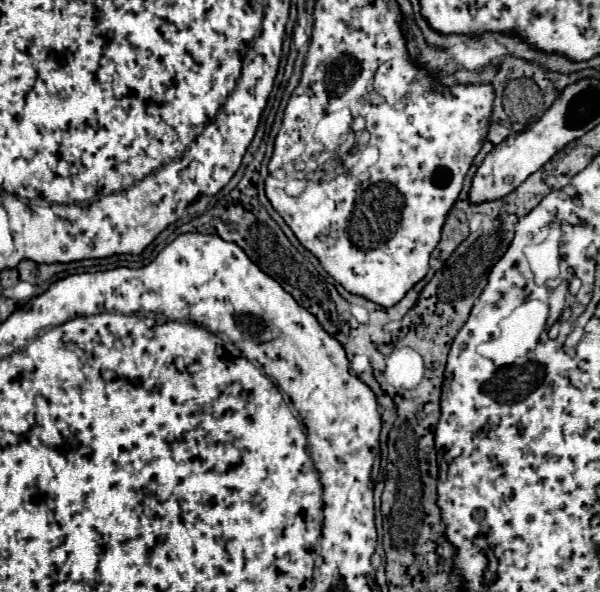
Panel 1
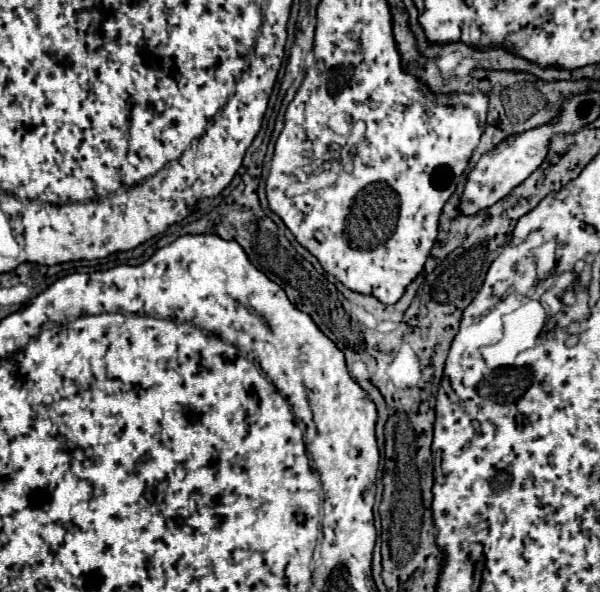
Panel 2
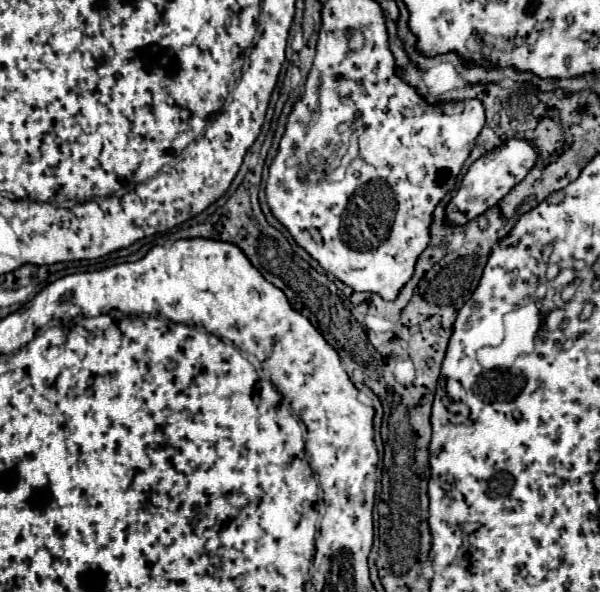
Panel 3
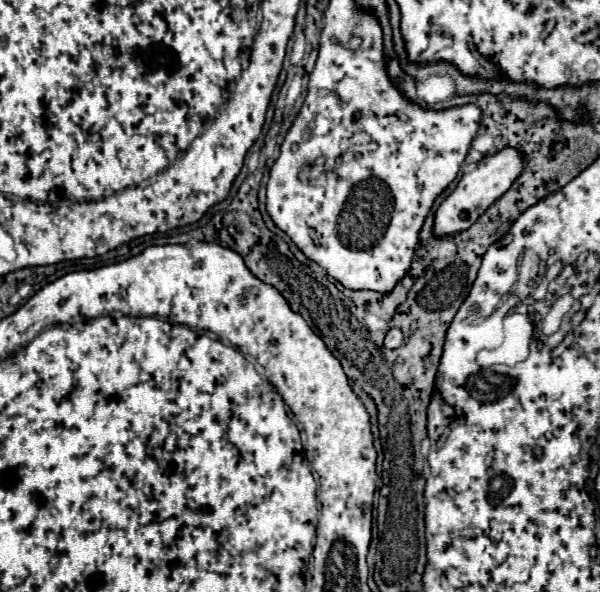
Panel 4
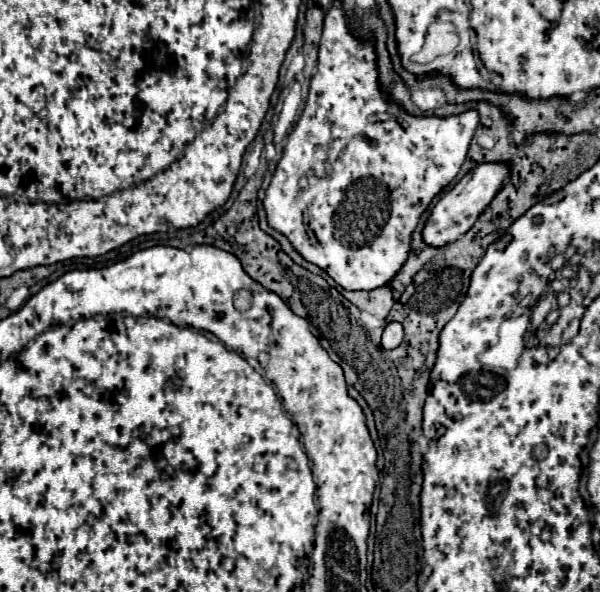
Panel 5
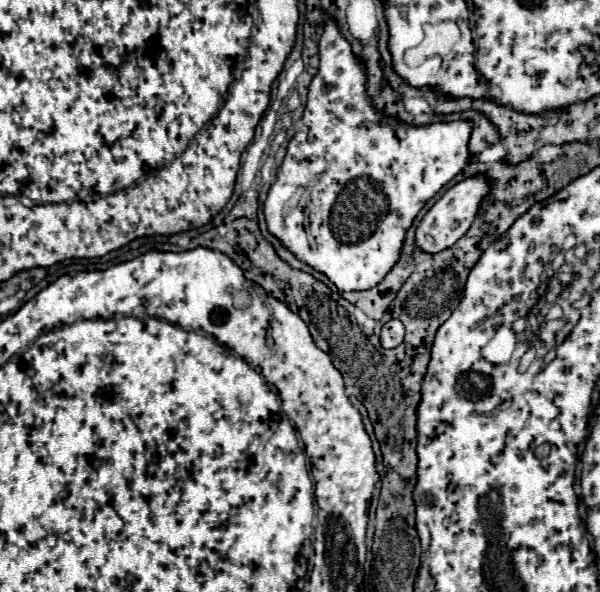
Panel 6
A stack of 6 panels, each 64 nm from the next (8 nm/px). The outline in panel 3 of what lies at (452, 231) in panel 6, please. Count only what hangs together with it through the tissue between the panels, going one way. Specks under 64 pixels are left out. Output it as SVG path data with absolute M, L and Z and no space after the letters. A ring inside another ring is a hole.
M526 138L506 140L492 152L486 152L466 172L460 190L456 192L456 196L450 200L450 204L446 208L446 222L468 224L476 216L484 214L488 208L492 208L496 202L500 202L516 184L520 184L526 178L526 174L534 168L536 160L538 160L538 152L536 152L534 144Z

